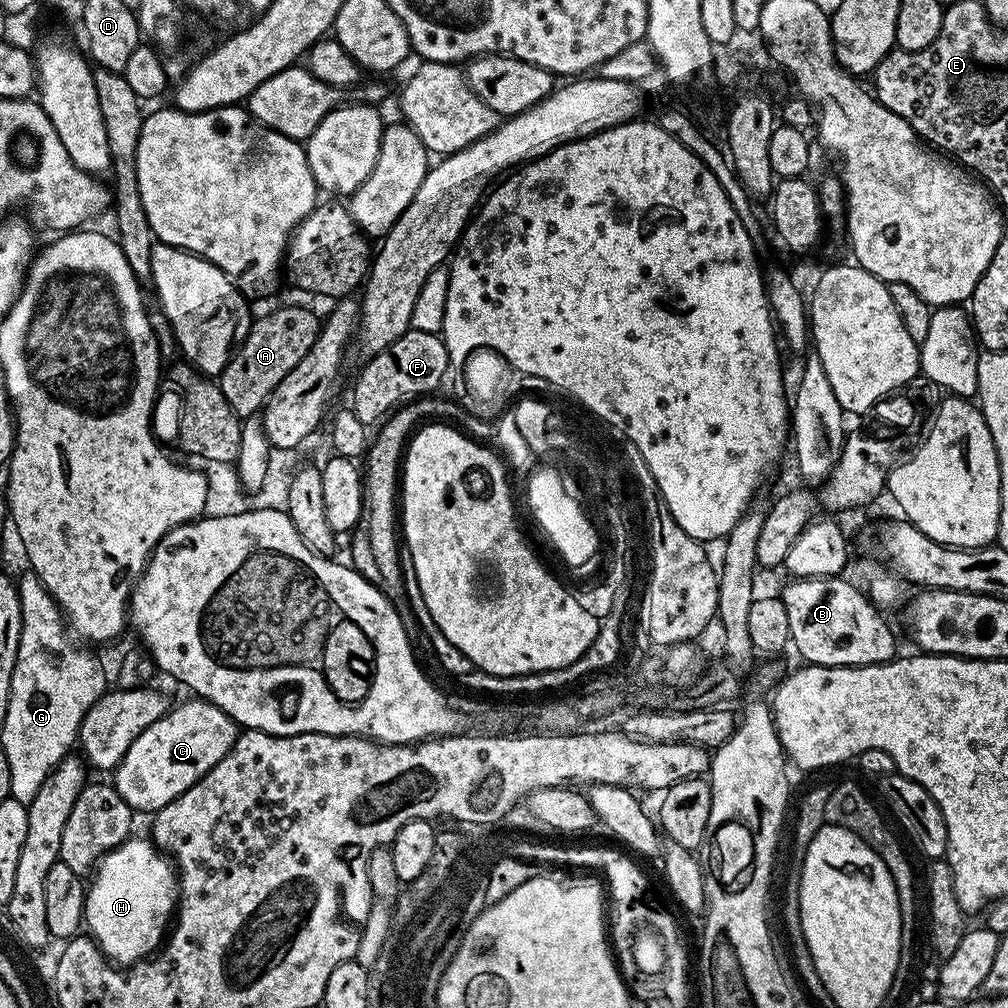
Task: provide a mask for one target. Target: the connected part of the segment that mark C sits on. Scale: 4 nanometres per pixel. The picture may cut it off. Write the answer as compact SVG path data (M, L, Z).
M188 698L185 704L171 709L168 715L158 718L154 726L142 730L138 738L124 750L122 762L114 769L114 787L118 794L137 813L155 814L162 806L174 802L194 782L198 782L234 746L238 726L208 700Z

